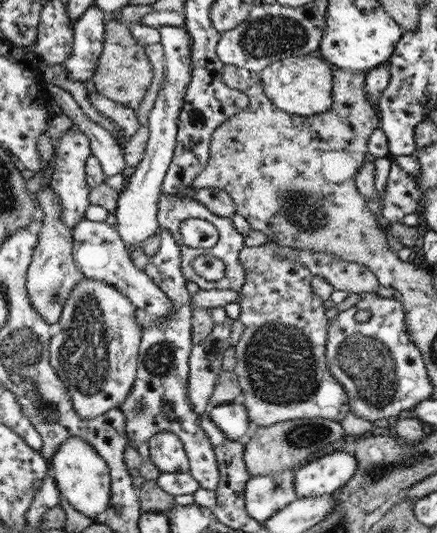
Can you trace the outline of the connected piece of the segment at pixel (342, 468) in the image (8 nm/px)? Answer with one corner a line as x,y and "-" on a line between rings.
352,450
330,451
294,471
294,489
298,497
316,497
339,490
356,472

